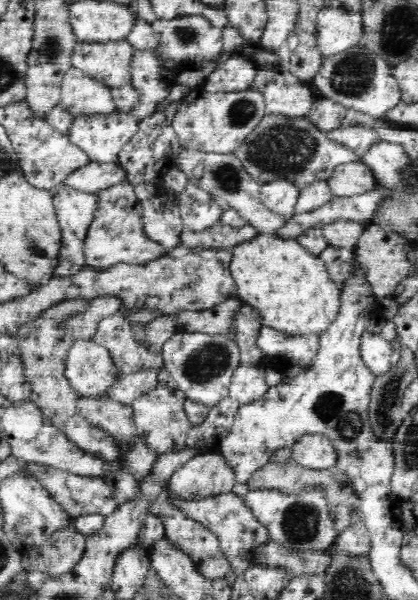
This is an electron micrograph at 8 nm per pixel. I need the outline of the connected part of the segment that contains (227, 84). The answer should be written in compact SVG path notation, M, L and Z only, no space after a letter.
M230 56L204 82L206 92L240 92L251 88L260 66L242 56Z

